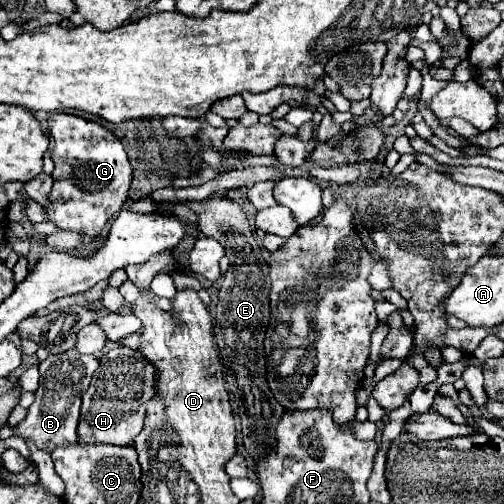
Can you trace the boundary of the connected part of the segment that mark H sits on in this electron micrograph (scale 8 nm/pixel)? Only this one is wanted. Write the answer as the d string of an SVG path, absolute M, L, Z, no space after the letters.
M117 347L99 359L99 369L93 373L91 385L83 395L79 437L85 443L111 443L111 445L131 445L143 429L145 407L155 395L157 371L141 351Z

